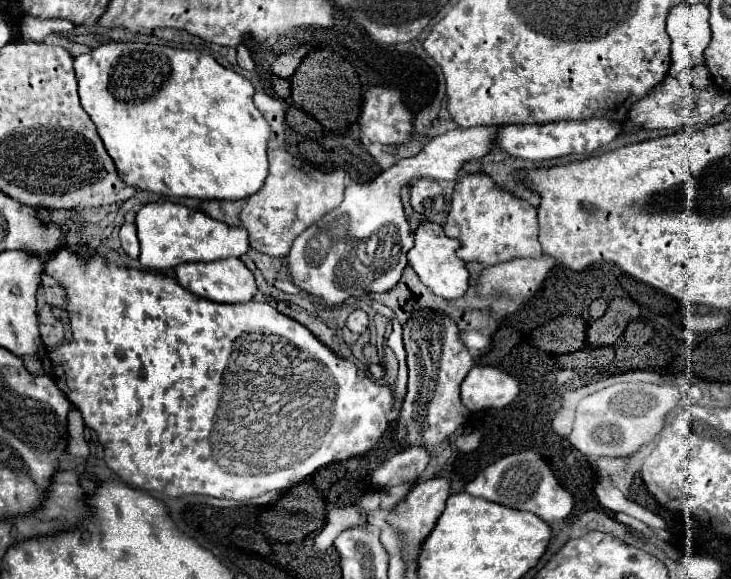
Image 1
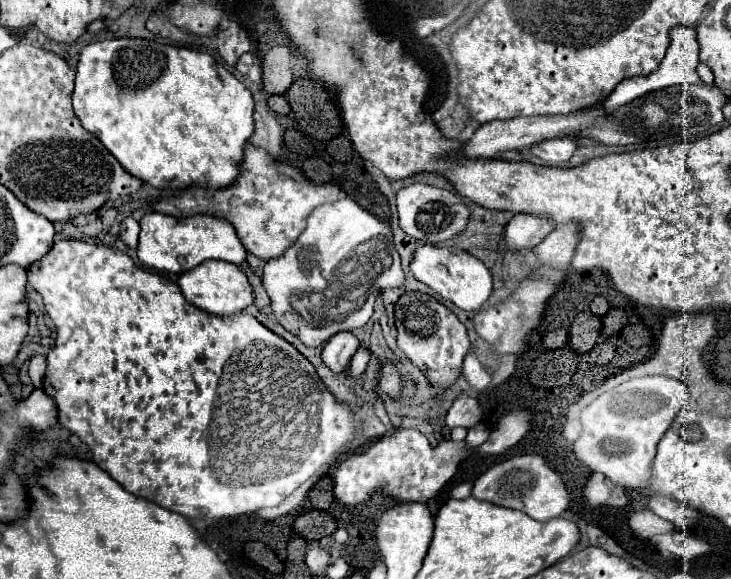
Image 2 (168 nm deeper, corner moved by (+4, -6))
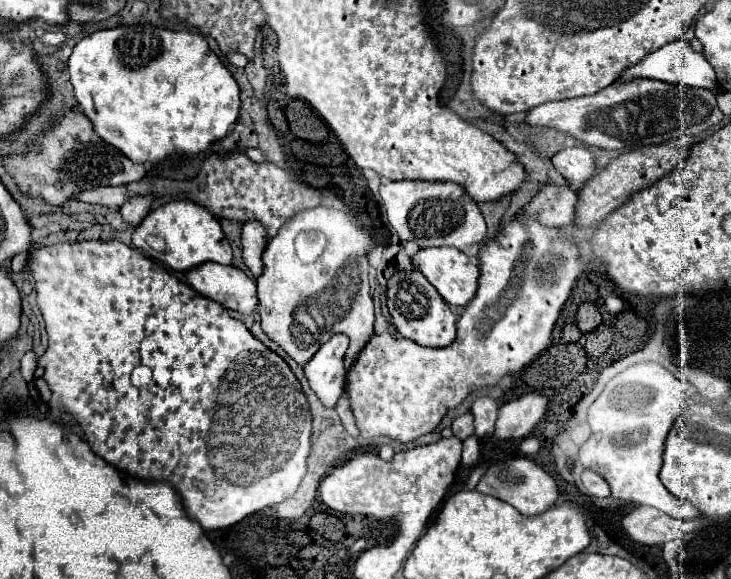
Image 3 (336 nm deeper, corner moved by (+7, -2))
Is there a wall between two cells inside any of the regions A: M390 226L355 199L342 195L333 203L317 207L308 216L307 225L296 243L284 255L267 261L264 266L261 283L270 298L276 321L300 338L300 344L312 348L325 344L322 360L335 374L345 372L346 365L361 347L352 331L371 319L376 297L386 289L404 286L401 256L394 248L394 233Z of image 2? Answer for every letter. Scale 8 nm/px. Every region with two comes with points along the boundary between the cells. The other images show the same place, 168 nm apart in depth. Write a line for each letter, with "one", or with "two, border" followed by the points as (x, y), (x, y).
A: two, border (351, 332), (349, 330), (339, 330), (325, 344)

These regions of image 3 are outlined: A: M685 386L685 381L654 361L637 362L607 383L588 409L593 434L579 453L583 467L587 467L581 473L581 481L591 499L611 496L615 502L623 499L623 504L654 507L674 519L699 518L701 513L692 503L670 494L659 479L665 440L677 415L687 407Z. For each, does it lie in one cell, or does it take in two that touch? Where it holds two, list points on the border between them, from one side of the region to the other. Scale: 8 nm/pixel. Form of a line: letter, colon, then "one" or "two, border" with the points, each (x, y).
A: two, border (586, 469), (594, 470), (606, 482), (611, 495)

